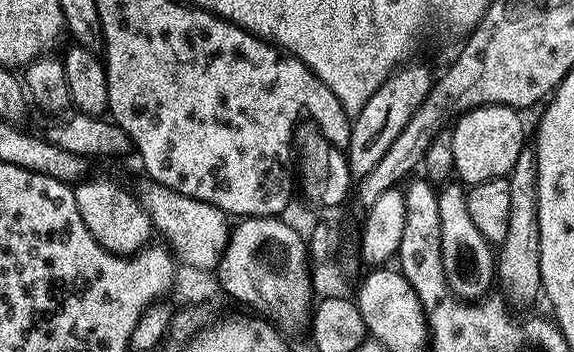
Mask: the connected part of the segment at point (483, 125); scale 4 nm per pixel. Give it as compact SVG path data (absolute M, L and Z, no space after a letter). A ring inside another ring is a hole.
M491 104L485 108L471 108L455 121L453 134L454 172L465 185L475 186L488 180L507 177L520 156L524 144L524 124L515 108Z

